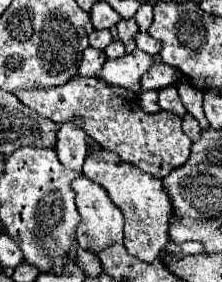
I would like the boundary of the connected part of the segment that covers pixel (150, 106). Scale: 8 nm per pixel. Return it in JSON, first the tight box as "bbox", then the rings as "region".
{"bbox":[141,90,159,112],"region":[[[149,90],[141,94],[141,108],[145,112],[159,112],[159,104],[157,104],[157,90]]]}

